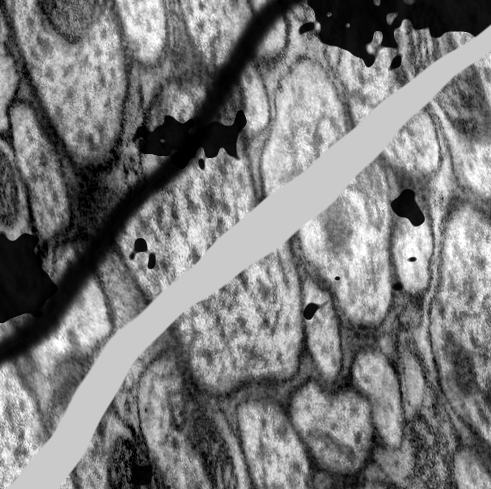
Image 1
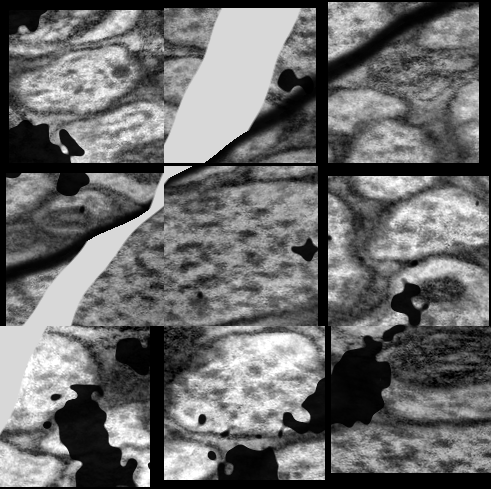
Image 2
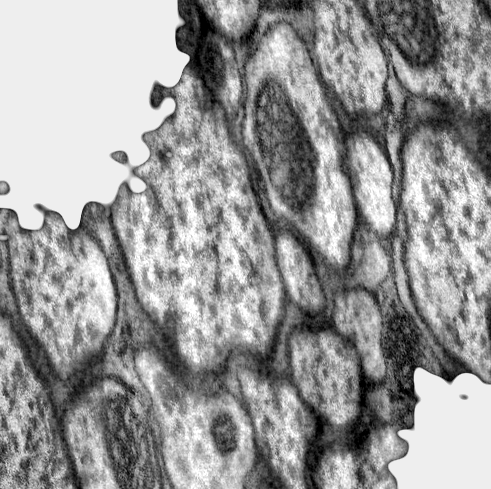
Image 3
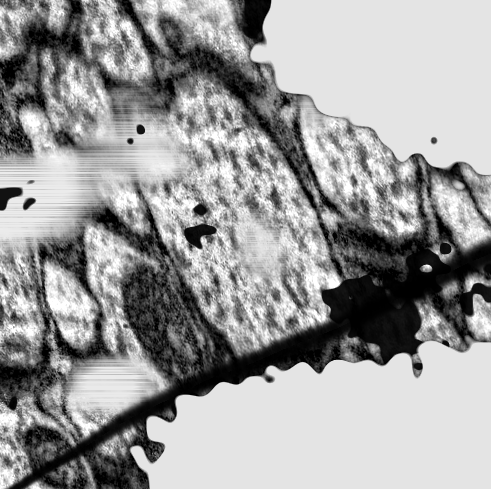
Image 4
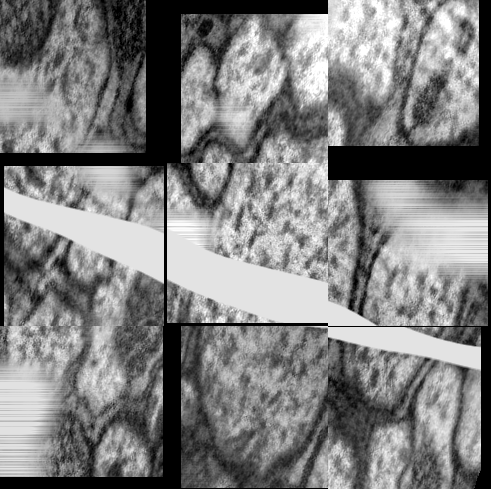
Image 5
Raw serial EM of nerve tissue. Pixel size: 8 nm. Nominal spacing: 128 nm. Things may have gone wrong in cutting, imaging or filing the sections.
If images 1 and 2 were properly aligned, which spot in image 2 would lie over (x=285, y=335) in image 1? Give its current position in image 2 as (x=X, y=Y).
(x=287, y=198)

